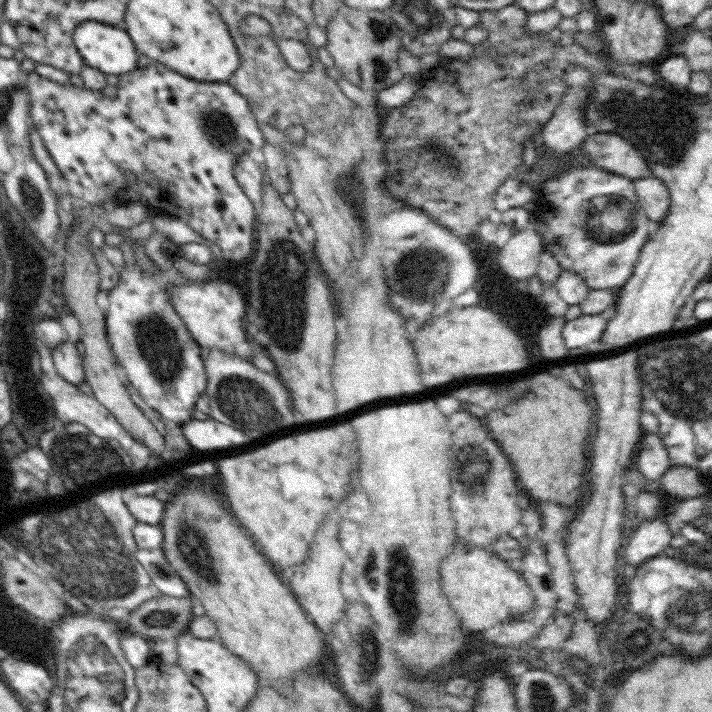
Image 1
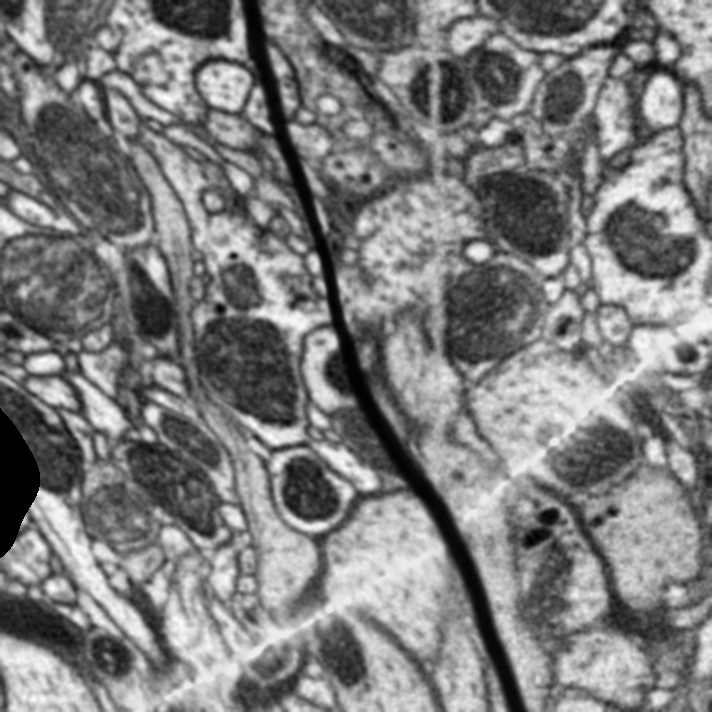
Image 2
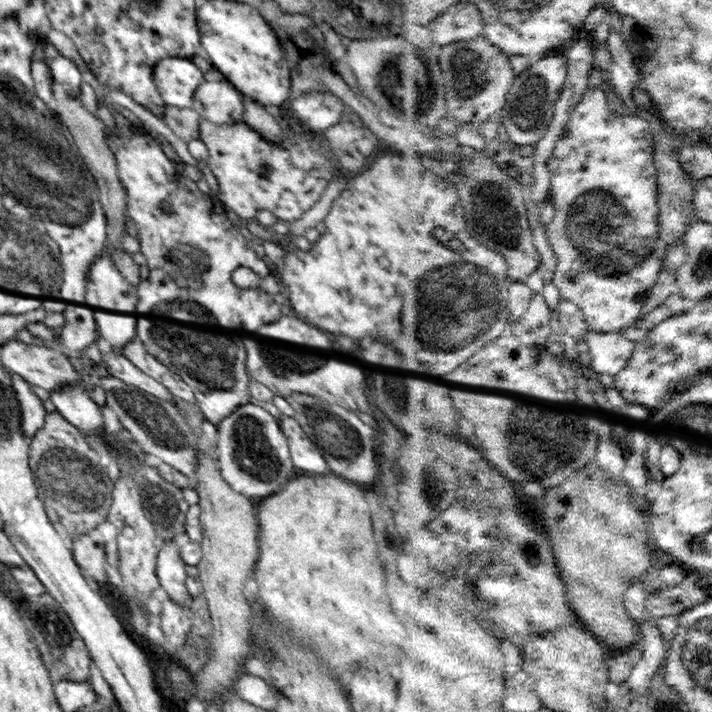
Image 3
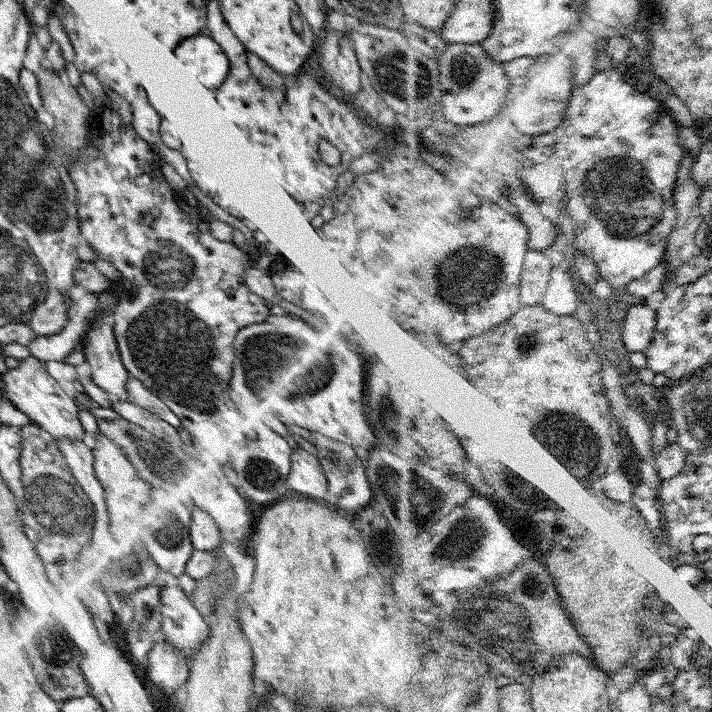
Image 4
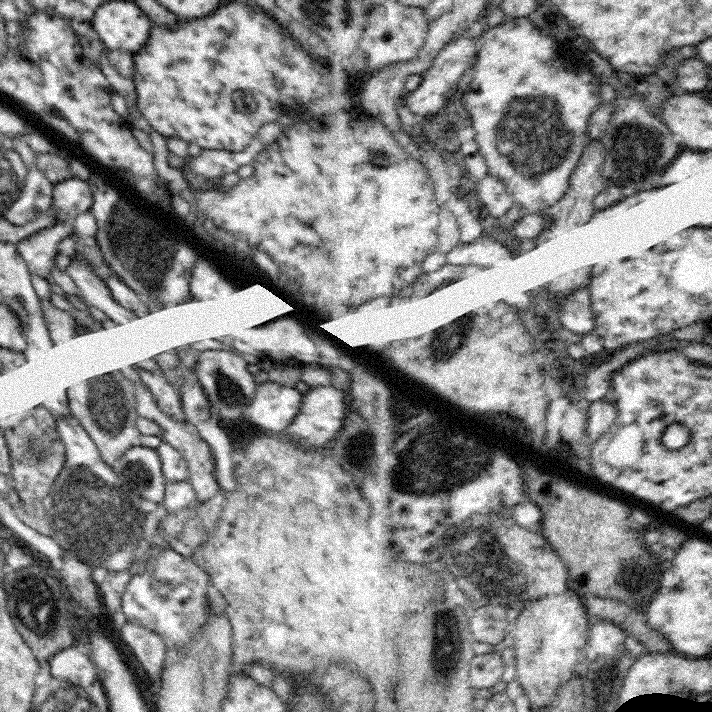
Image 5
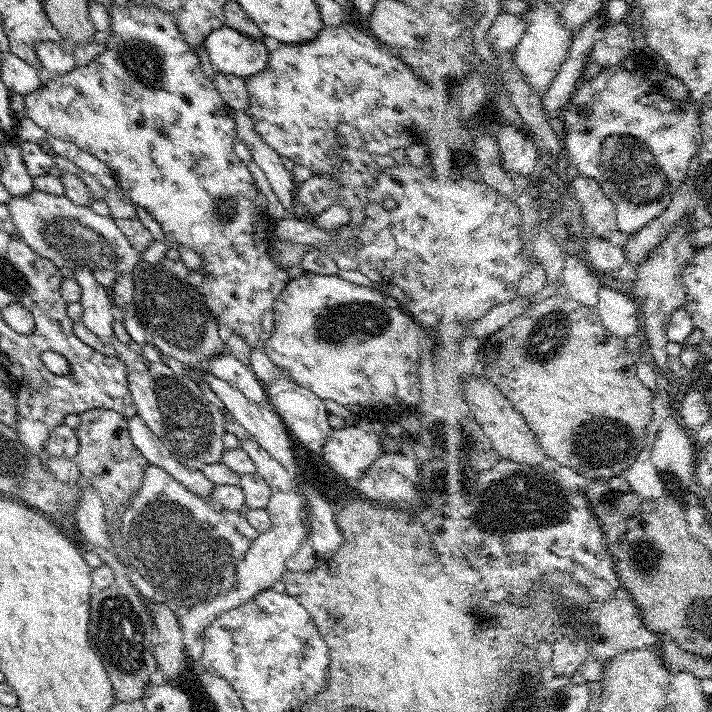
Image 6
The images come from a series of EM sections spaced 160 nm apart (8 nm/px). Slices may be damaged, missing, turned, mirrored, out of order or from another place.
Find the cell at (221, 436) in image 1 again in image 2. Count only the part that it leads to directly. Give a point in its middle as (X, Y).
(341, 460)

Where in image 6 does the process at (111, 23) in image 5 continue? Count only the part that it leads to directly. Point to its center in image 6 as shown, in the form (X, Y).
(233, 54)

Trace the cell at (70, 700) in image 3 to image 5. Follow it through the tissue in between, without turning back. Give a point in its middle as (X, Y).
(69, 664)

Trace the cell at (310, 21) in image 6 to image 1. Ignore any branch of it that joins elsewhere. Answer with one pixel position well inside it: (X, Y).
(168, 22)

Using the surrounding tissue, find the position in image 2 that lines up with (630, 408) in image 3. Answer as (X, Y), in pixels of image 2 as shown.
(685, 387)

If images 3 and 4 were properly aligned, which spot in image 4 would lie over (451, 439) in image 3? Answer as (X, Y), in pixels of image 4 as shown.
(440, 459)

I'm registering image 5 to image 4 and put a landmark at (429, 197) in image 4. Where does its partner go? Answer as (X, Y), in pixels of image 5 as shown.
(352, 136)

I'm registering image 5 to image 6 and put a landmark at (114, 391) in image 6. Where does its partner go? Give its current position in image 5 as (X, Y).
(25, 329)

